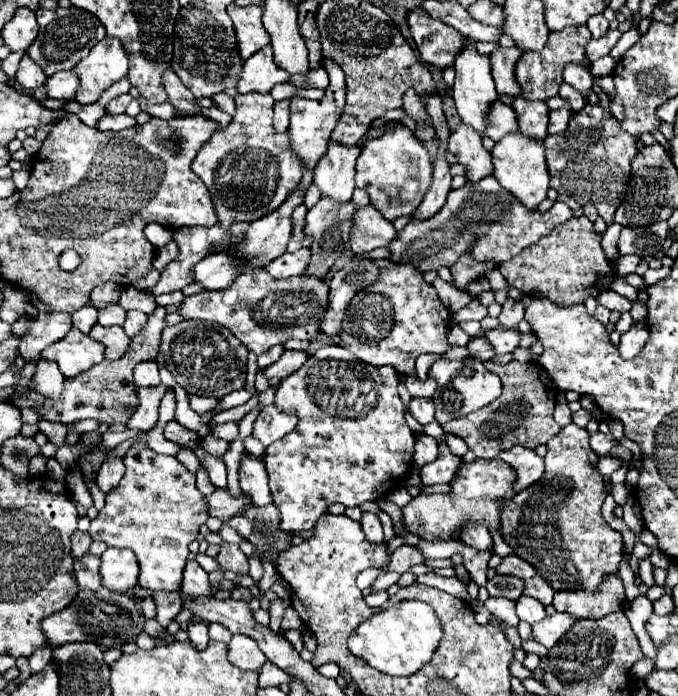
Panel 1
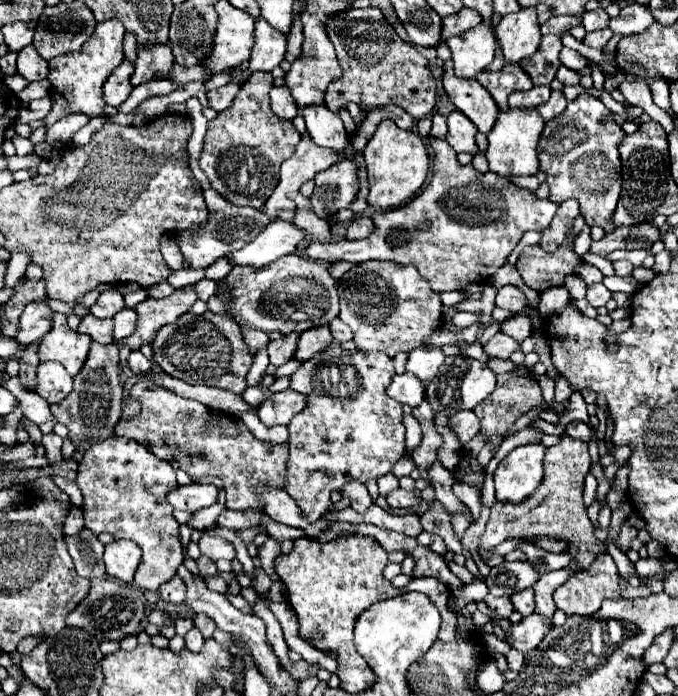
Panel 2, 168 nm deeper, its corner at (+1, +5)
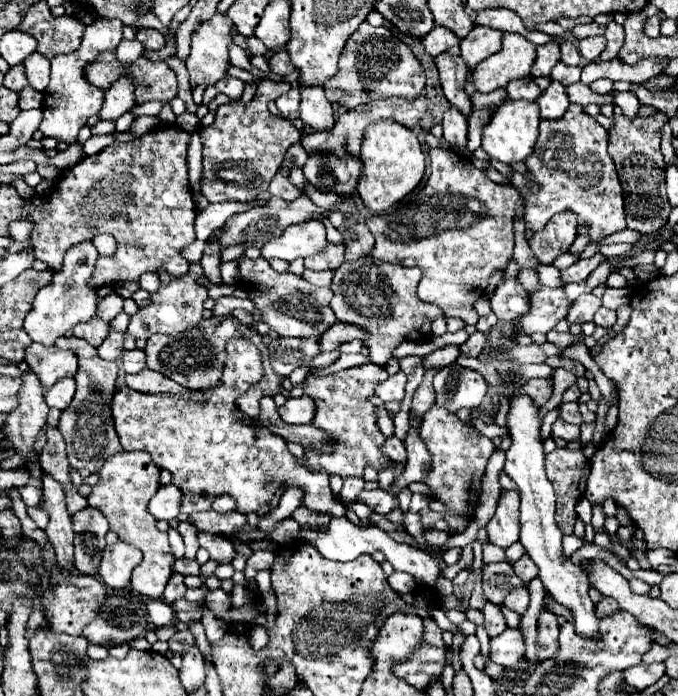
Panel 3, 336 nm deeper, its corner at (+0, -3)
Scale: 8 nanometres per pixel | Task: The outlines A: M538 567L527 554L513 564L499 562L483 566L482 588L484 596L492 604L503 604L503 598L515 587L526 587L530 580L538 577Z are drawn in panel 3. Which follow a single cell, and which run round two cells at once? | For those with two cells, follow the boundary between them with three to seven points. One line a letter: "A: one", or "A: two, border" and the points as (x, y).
A: two, border (511, 564), (513, 571), (527, 582)

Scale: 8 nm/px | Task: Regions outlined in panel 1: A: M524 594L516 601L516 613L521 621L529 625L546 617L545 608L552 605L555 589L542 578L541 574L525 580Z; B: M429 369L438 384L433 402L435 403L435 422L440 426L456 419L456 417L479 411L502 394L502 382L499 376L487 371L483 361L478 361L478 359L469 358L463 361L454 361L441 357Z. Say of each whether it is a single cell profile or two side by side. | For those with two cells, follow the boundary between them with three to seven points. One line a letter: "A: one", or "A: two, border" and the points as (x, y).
A: two, border (523, 594), (533, 596), (543, 604), (544, 608)
B: one

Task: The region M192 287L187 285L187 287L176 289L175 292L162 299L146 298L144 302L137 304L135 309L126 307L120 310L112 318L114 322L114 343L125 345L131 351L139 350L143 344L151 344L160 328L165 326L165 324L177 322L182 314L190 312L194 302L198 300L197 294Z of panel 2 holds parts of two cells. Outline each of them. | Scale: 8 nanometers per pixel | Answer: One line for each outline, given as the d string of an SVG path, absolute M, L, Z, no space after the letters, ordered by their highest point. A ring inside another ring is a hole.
M188 286L176 289L175 292L162 299L146 298L135 306L138 320L133 334L122 338L120 345L125 345L131 351L139 350L143 344L151 344L157 331L172 322L177 322L182 314L190 312L197 294Z
M126 307L120 310L116 316L113 316L112 320L114 322L114 343L119 344L122 338L133 334L137 324L138 314L134 308Z

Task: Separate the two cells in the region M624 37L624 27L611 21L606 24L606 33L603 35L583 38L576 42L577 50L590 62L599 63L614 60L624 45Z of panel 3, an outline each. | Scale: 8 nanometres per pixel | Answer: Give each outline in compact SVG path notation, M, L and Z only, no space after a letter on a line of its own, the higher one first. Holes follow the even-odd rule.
M614 21L606 24L606 33L603 34L607 40L606 48L594 59L595 63L606 62L617 58L618 51L624 45L624 27Z
M598 35L583 38L576 42L576 45L577 50L579 50L579 54L586 58L586 60L590 60L590 62L592 62L596 57L599 57L599 54L601 54L601 52L606 48L607 40L604 35Z

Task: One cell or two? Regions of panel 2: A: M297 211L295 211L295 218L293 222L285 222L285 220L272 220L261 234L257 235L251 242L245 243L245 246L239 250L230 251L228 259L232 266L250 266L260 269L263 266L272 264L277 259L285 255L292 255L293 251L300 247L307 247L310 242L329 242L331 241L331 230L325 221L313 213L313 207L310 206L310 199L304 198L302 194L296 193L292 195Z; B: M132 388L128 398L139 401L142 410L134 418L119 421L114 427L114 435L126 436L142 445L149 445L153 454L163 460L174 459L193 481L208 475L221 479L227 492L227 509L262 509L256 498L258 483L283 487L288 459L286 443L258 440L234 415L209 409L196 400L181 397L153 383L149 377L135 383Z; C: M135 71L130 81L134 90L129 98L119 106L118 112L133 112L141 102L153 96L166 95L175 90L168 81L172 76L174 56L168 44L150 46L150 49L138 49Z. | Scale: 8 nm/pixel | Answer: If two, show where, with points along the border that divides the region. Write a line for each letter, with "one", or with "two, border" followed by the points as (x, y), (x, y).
A: two, border (292, 222), (304, 234), (299, 245)
B: one
C: two, border (167, 81), (150, 80), (134, 87)

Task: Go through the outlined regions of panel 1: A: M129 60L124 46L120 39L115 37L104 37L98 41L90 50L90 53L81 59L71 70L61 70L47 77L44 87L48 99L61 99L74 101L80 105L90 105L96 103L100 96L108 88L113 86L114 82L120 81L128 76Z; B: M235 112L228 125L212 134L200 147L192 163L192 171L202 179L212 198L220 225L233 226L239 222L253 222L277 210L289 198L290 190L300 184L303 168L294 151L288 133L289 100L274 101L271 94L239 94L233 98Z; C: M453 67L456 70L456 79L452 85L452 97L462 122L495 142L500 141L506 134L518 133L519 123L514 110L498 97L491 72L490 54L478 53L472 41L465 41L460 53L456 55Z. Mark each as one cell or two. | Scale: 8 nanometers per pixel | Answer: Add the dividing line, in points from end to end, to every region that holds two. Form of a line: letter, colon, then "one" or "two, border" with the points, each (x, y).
A: two, border (71, 69), (79, 81), (76, 92), (73, 95), (74, 98)
B: two, border (275, 102), (272, 105), (272, 126), (278, 132), (287, 130)
C: two, border (498, 98), (490, 104), (487, 116), (488, 124), (484, 129), (484, 134)

